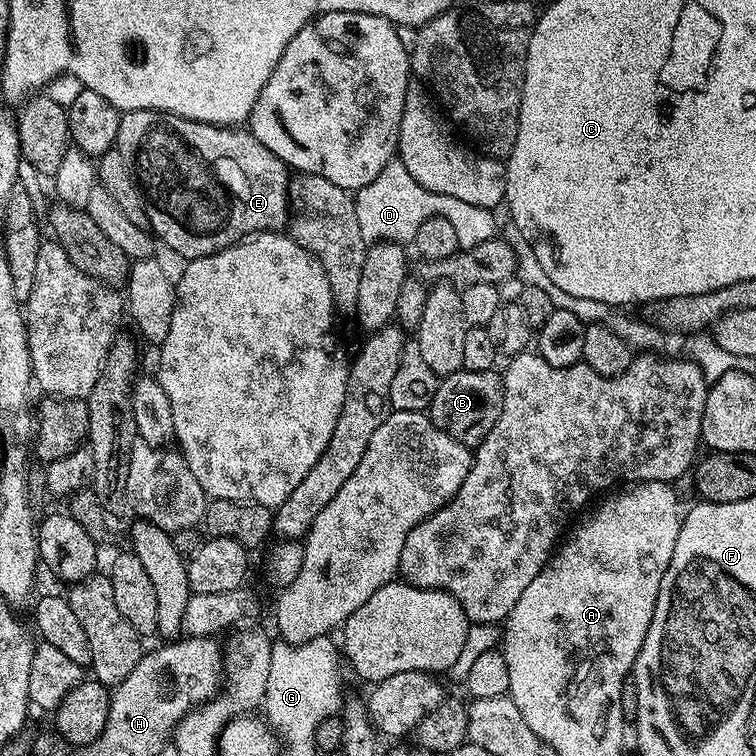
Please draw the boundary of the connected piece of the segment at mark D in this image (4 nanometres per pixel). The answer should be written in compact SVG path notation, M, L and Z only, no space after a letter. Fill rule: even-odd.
M398 158L386 162L386 166L382 166L382 174L378 174L374 182L355 189L354 199L359 229L368 242L391 240L393 244L404 244L415 241L418 226L422 226L422 222L431 216L446 218L446 222L454 226L461 248L473 248L497 235L493 209L470 206L470 202L462 202L450 194L434 194L418 186Z

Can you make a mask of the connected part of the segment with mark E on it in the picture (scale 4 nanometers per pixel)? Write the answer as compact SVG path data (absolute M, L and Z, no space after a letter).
M130 110L121 115L114 147L126 162L130 162L142 193L142 212L148 215L146 224L153 237L163 247L165 244L170 251L184 256L185 261L209 256L258 232L283 229L289 223L290 169L274 153L266 150L251 130L194 122L172 112Z

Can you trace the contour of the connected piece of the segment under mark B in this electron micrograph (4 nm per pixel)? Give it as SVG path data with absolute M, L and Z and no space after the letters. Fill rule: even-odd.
M499 371L452 372L437 383L432 404L426 409L427 415L450 438L469 446L475 446L490 434L498 414L502 414L504 401L504 378Z

